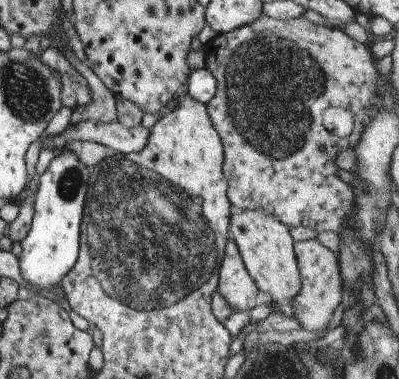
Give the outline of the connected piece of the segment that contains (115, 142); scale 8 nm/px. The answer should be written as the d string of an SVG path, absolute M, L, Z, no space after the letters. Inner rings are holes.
M72 119L60 134L44 138L41 142L41 149L62 150L70 142L94 142L104 147L110 147L110 149L114 149L119 155L123 156L130 152L140 152L146 145L148 134L149 129L142 128L139 125L124 127L117 119L108 123L94 122L92 120L79 120L76 122Z

